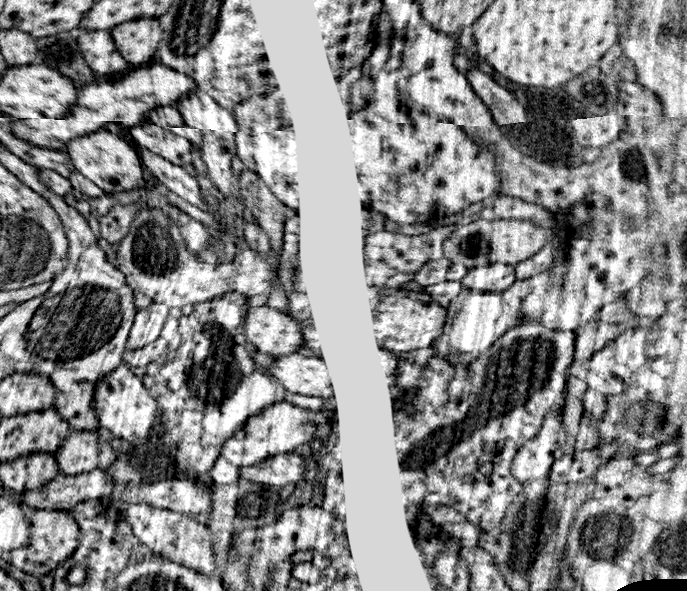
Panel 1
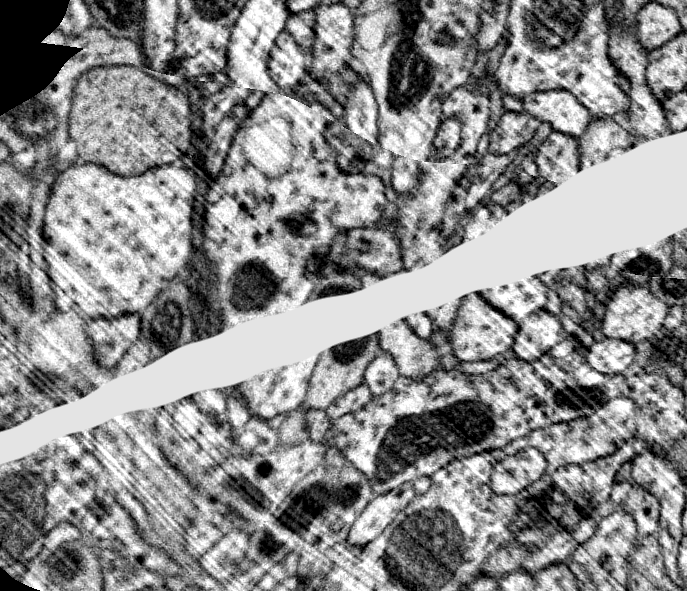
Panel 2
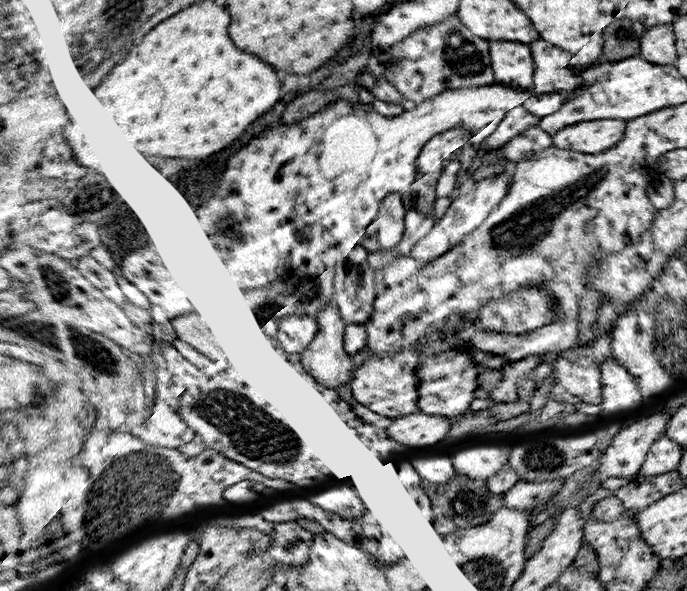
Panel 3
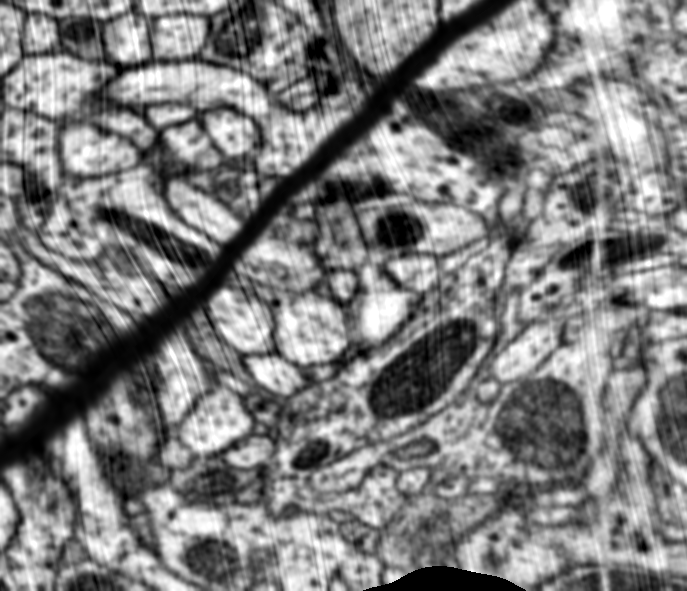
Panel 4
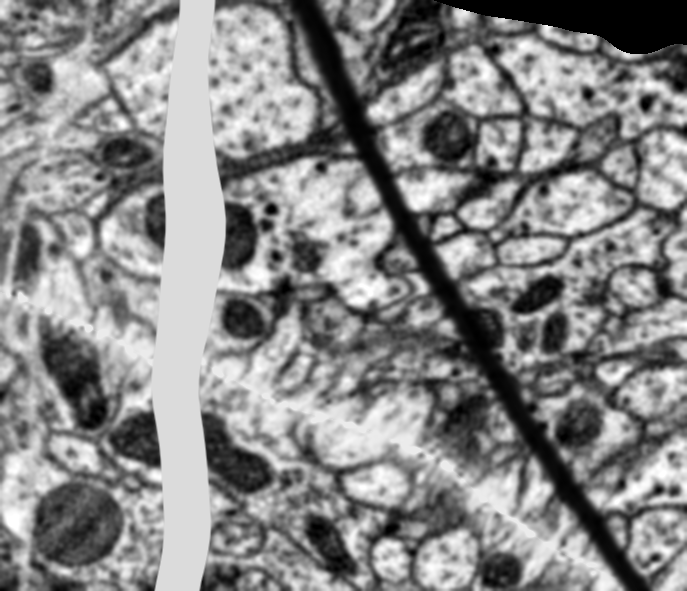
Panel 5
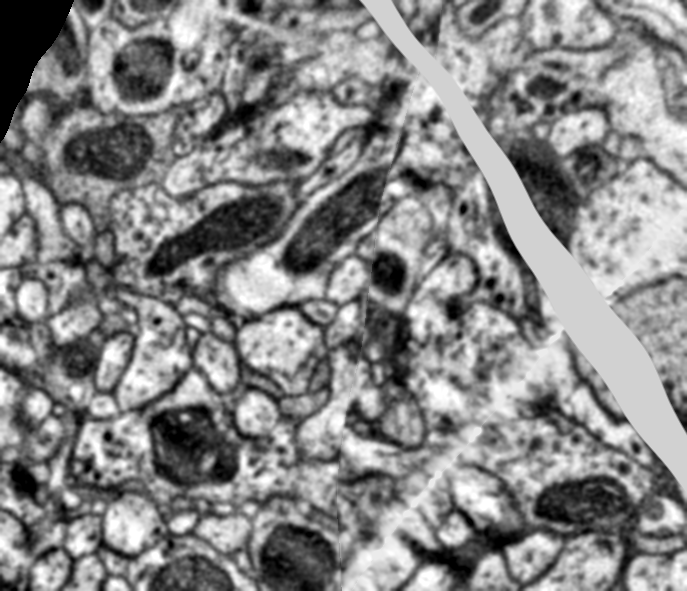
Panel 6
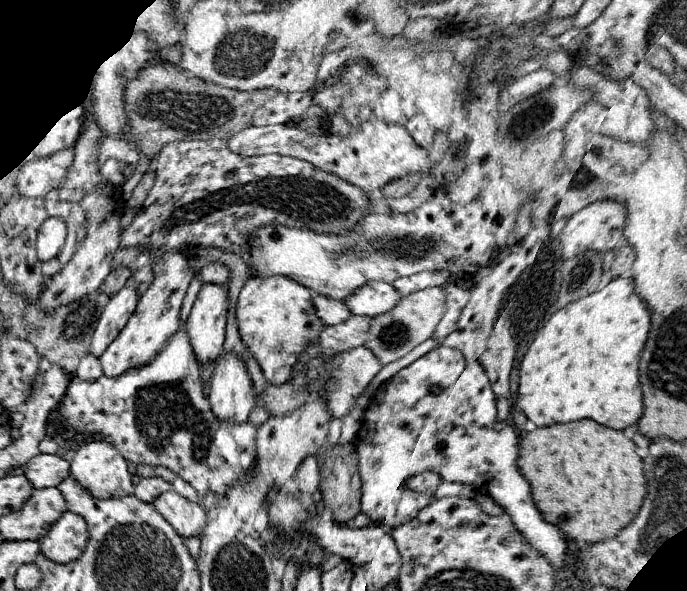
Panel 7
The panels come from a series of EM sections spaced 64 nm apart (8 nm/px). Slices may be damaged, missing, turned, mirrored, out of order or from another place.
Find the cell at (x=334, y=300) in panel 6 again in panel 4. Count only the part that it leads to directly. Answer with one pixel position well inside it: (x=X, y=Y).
(x=419, y=273)

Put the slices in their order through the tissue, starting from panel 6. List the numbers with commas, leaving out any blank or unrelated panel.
6, 7, 1, 4, 3, 2, 5

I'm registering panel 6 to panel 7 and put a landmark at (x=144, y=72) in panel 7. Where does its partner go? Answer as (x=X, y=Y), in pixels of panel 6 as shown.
(x=63, y=121)

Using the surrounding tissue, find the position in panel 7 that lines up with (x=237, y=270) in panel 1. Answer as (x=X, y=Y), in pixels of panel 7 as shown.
(x=267, y=471)

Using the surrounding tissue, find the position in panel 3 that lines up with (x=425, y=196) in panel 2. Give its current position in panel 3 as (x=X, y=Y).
(x=427, y=290)

